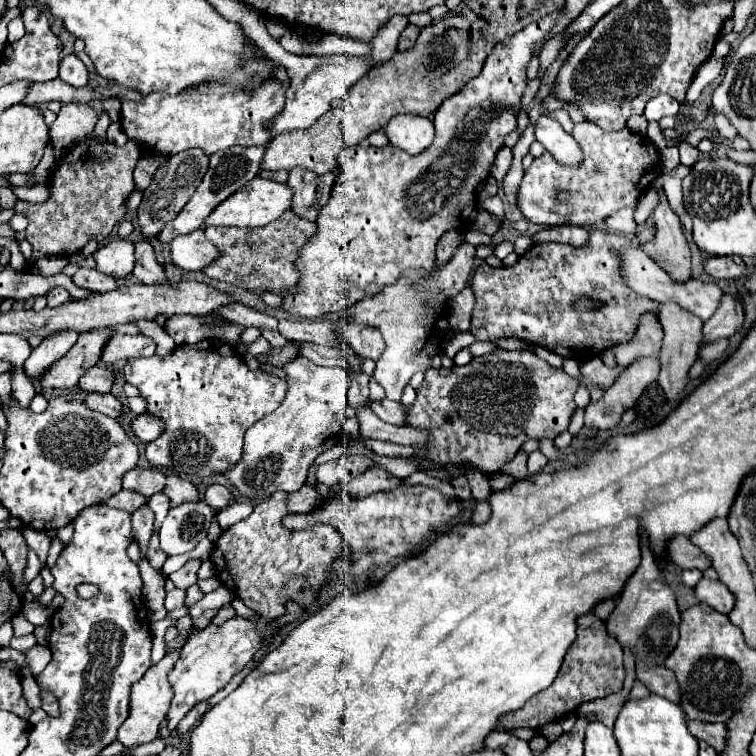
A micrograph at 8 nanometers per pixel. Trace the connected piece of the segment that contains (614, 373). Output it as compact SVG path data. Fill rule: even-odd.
M597 356L597 358L591 358L591 360L587 360L587 362L581 364L581 374L583 374L583 382L581 382L581 384L583 384L585 388L589 388L589 384L597 382L597 384L601 384L601 388L609 388L623 370L625 370L623 366L607 368L607 366L601 362L601 358Z

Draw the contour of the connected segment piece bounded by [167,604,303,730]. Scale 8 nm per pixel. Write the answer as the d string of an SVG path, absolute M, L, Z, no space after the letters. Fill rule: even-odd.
M287 604L287 616L283 616L283 620L277 620L273 626L271 624L263 624L263 620L257 618L257 622L247 620L247 618L231 618L225 624L221 624L219 628L211 628L207 626L201 632L193 632L187 642L181 648L179 660L175 662L173 670L169 672L169 684L173 688L173 700L171 700L171 708L167 712L169 716L169 728L175 730L179 720L199 702L211 698L213 694L217 694L219 690L225 688L225 684L245 668L245 664L249 660L253 660L255 652L261 648L261 638L269 638L271 632L279 626L285 626L297 618L303 616L303 610L295 608L295 604Z

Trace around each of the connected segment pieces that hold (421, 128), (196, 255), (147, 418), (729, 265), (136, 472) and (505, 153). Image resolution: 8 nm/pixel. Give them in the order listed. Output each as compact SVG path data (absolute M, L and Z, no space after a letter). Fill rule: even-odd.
M415 114L393 116L385 128L385 134L391 140L391 146L401 148L409 154L421 154L433 142L433 122Z
M195 230L191 234L177 236L171 242L173 264L177 264L179 268L185 268L185 270L199 272L205 266L213 264L219 256L221 256L221 252L217 250L217 246L213 242L209 242L205 238L203 230Z
M141 414L133 420L133 432L135 436L141 440L141 442L151 442L155 438L159 438L159 434L165 430L165 422L159 420L157 416L153 414Z
M711 256L703 262L703 268L713 278L741 278L745 264L739 256Z
M133 468L123 476L123 488L151 498L165 486L165 472L159 468Z
M503 146L503 148L501 148L501 152L497 154L495 162L493 162L493 168L491 168L491 176L493 176L497 182L501 182L501 180L505 178L505 172L509 170L509 166L511 166L511 160L513 160L511 148Z

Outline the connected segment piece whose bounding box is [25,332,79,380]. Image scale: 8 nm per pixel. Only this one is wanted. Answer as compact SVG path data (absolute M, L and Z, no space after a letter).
M59 332L59 336L47 336L41 346L33 348L31 356L25 360L25 374L29 380L39 380L53 362L63 358L67 350L75 344L77 332Z

